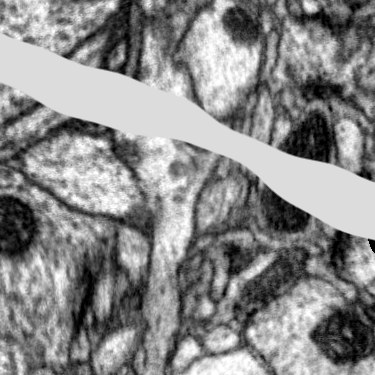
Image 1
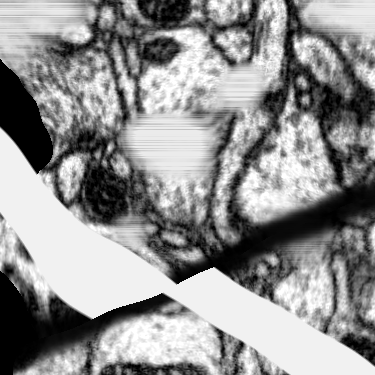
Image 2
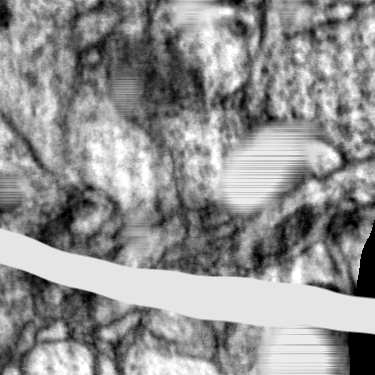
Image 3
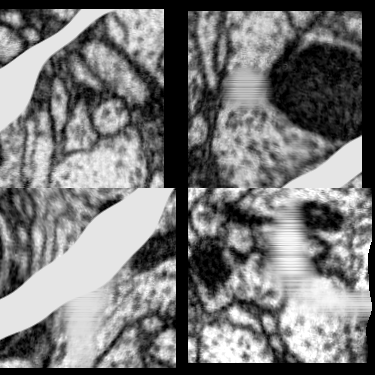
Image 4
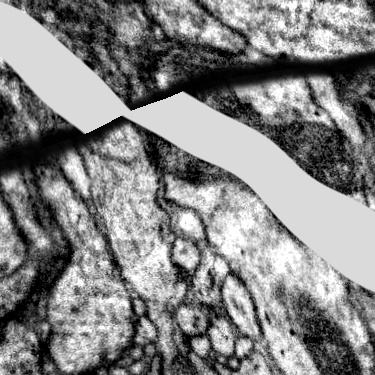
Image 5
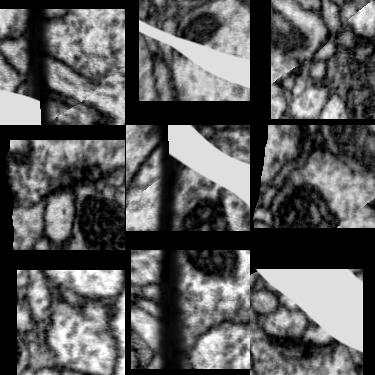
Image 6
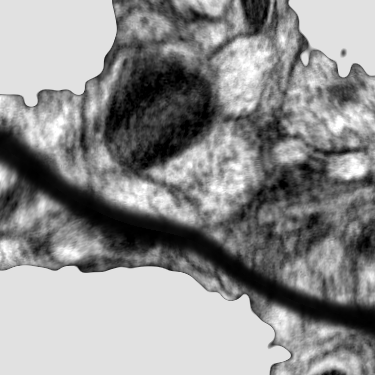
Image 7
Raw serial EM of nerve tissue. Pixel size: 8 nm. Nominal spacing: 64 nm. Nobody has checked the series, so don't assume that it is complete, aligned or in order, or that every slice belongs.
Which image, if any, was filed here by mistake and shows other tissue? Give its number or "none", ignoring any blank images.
5

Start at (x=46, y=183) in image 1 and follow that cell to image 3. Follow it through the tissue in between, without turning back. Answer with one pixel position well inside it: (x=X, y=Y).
(x=119, y=158)

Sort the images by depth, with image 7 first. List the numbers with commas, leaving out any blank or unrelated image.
7, 4, 3, 2, 6, 1

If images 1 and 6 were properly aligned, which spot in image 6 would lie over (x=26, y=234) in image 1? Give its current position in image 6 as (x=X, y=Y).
(x=200, y=258)

